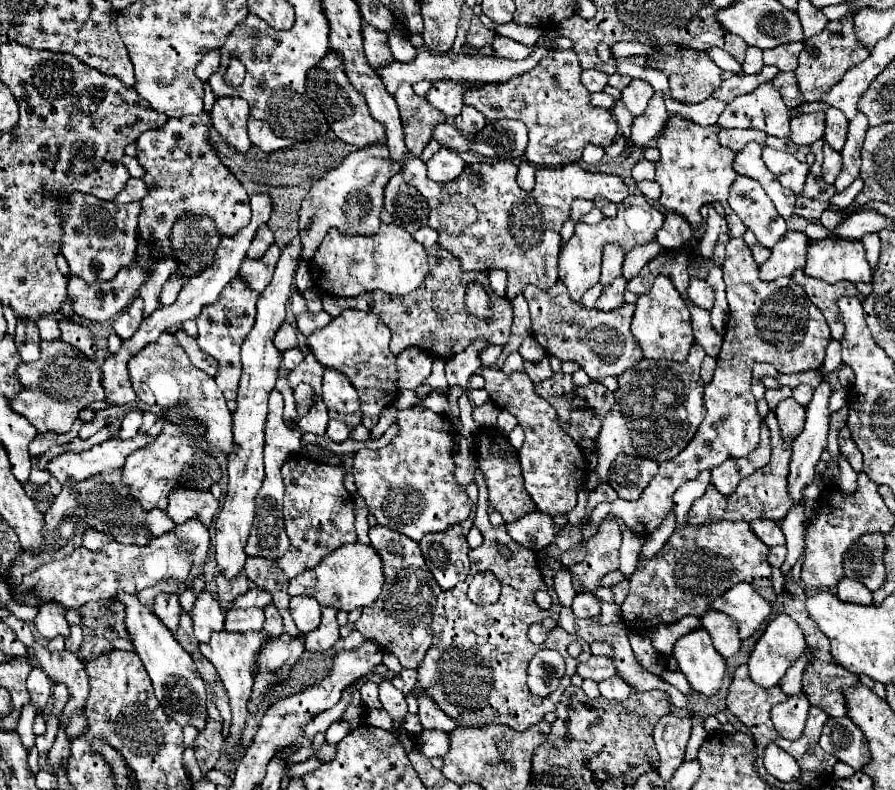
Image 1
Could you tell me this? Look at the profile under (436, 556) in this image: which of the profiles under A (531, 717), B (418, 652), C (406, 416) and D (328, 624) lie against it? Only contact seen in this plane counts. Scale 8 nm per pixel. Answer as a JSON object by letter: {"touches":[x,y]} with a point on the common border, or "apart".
{"A":{"touches":[466,577]},"B":{"touches":[435,579]},"C":{"touches":[438,531]},"D":"apart"}

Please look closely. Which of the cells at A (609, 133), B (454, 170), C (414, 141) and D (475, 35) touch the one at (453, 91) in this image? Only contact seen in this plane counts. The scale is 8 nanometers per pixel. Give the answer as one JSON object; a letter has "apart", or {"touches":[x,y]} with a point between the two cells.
{"A":{"touches":[462,94]},"B":"apart","C":{"touches":[435,108]},"D":"apart"}

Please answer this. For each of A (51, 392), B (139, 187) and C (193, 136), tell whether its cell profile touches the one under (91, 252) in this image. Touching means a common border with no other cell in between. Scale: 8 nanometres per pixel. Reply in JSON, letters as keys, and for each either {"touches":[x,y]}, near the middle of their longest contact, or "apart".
{"A":"apart","B":{"touches":[125,203]},"C":{"touches":[137,220]}}

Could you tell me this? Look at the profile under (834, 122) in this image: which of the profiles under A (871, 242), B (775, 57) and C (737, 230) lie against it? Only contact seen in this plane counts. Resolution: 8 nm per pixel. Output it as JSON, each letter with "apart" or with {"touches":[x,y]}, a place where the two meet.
{"A":"apart","B":"apart","C":"apart"}

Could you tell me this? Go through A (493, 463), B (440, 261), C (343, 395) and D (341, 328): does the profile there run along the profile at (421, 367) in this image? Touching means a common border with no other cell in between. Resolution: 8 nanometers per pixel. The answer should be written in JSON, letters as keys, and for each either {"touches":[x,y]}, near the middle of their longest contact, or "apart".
{"A":"apart","B":{"touches":[419,349]},"C":"apart","D":{"touches":[397,372]}}

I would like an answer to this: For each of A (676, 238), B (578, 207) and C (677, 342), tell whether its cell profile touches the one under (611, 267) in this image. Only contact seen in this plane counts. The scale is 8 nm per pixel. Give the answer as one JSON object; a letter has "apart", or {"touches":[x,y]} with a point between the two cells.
{"A":"apart","B":"apart","C":"apart"}

